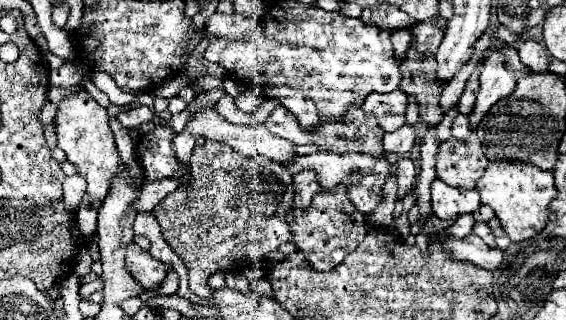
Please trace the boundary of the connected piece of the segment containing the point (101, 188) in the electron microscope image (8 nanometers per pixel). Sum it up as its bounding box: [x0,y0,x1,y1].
[55,90,121,238]

